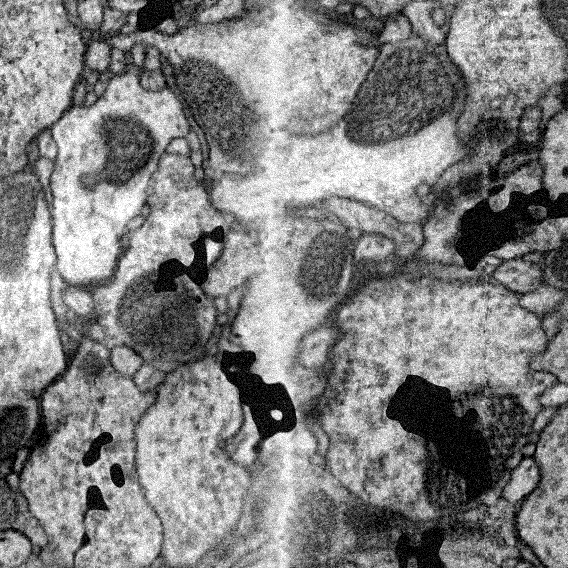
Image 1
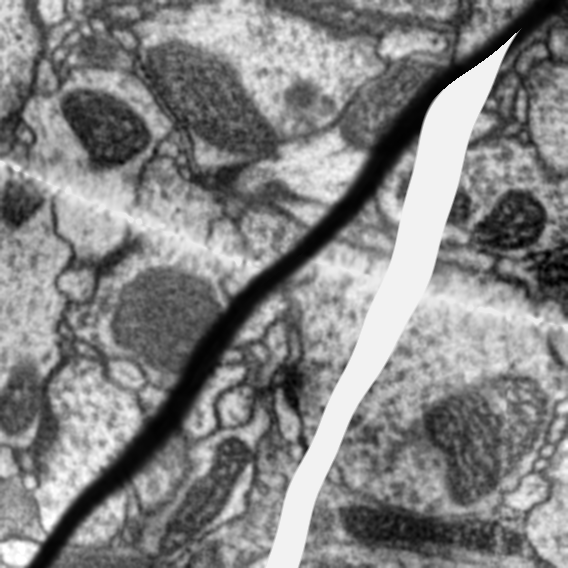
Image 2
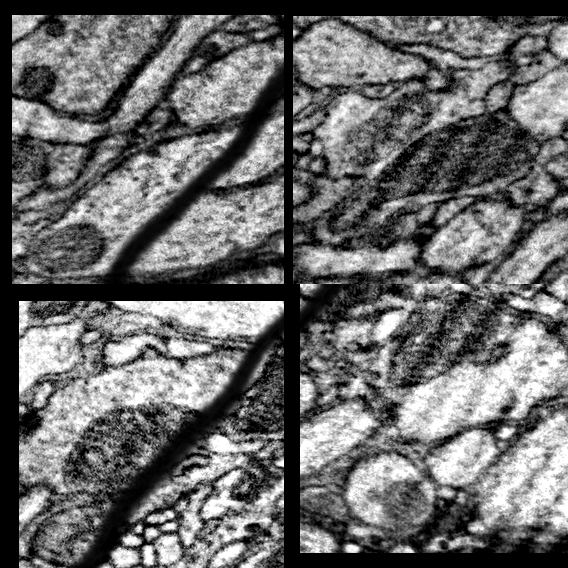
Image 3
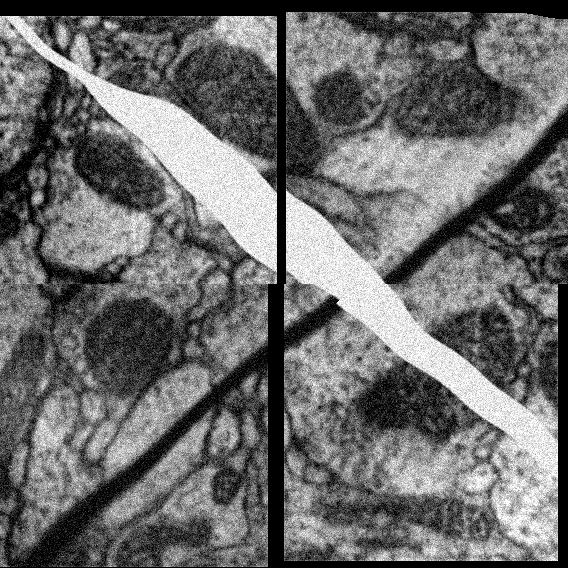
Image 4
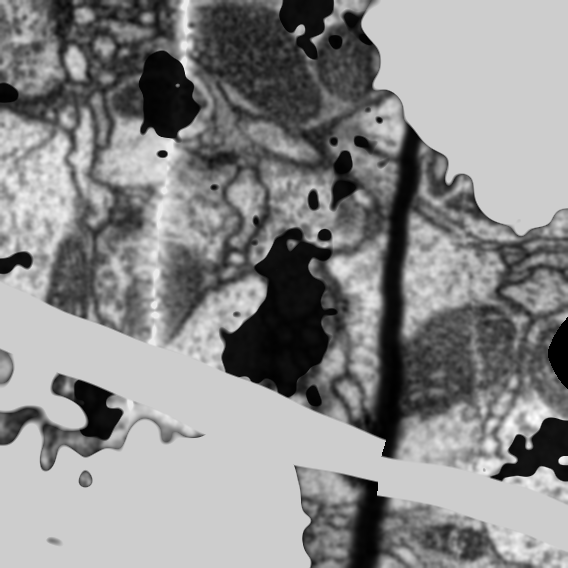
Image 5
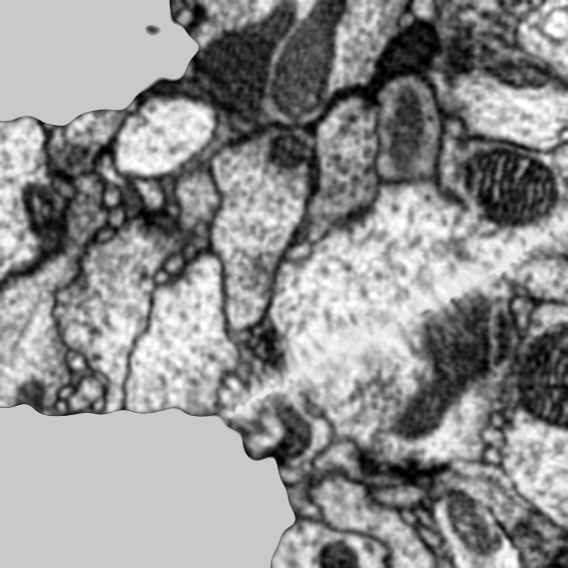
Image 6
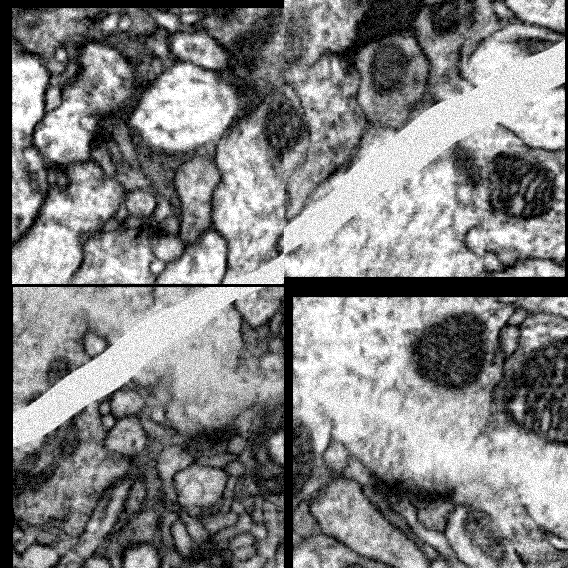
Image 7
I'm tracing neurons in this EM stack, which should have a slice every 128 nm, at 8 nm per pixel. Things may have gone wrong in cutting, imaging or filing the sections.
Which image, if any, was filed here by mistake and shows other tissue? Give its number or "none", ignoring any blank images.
3

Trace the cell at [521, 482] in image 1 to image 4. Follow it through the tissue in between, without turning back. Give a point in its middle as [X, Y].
[480, 480]

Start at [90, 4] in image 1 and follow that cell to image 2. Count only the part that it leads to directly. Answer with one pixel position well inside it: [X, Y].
[50, 5]

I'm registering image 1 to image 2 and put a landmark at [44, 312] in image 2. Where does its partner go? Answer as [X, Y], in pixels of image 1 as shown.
[47, 315]

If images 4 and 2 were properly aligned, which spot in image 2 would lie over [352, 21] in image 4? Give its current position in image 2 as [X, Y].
[316, 9]

